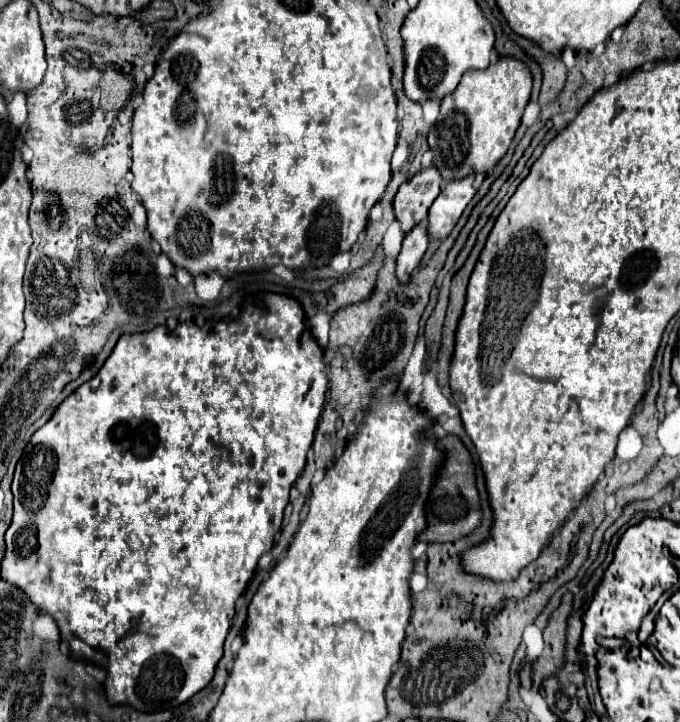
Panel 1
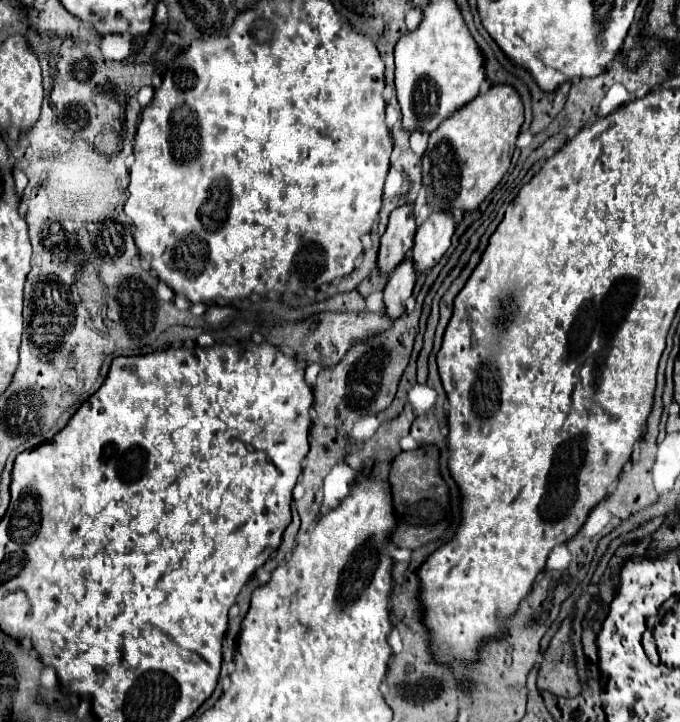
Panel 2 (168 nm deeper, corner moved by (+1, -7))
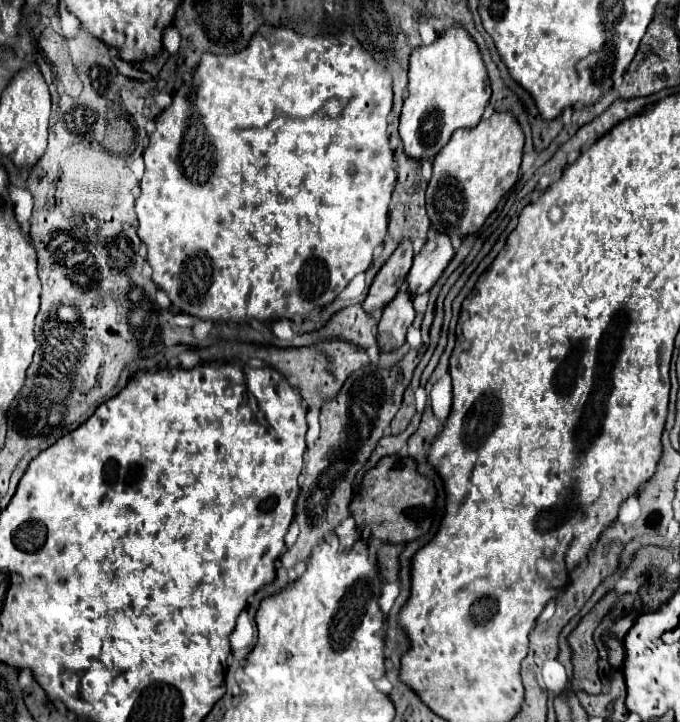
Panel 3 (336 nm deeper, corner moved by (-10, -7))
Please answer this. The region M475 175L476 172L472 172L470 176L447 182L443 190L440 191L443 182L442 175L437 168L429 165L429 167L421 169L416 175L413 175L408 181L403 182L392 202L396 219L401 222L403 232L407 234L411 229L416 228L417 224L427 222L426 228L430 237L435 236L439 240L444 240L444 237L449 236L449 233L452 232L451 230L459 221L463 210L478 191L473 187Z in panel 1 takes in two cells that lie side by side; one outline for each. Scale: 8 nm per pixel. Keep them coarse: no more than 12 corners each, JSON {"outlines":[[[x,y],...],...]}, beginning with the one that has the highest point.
{"outlines":[[[429,165],[399,187],[392,203],[405,234],[426,222],[440,195]],[[476,172],[445,184],[426,228],[439,240],[452,232],[478,191]]]}

